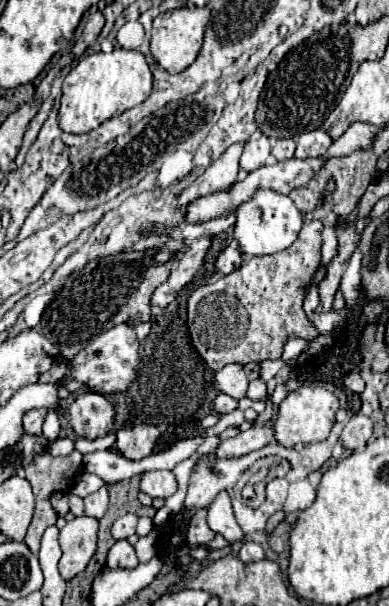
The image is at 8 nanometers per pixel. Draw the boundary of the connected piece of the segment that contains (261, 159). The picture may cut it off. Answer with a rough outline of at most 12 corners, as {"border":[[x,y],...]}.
{"border":[[266,136],[248,140],[240,158],[244,172],[254,172],[270,158]]}

